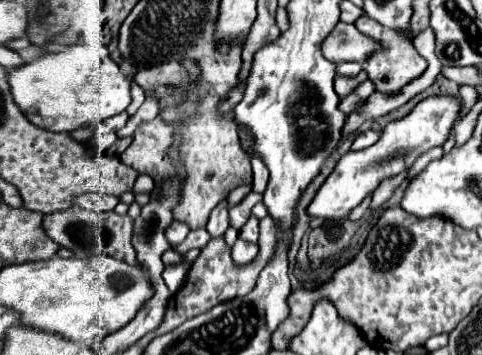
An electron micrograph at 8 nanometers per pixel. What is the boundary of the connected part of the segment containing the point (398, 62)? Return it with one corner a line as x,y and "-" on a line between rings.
361,16
361,20
355,22
357,30
373,40
377,40
383,50
379,54
371,54
365,62
363,62
363,70
367,72
369,80
375,84
375,90
377,92
383,92
383,94
397,94
401,92
403,86
407,86
411,80
419,78
425,70
427,70
427,60
423,56
419,56
419,52
415,50
413,42
411,40
405,40
403,36
397,36
397,32
389,32
389,28
377,24
373,18
369,16

